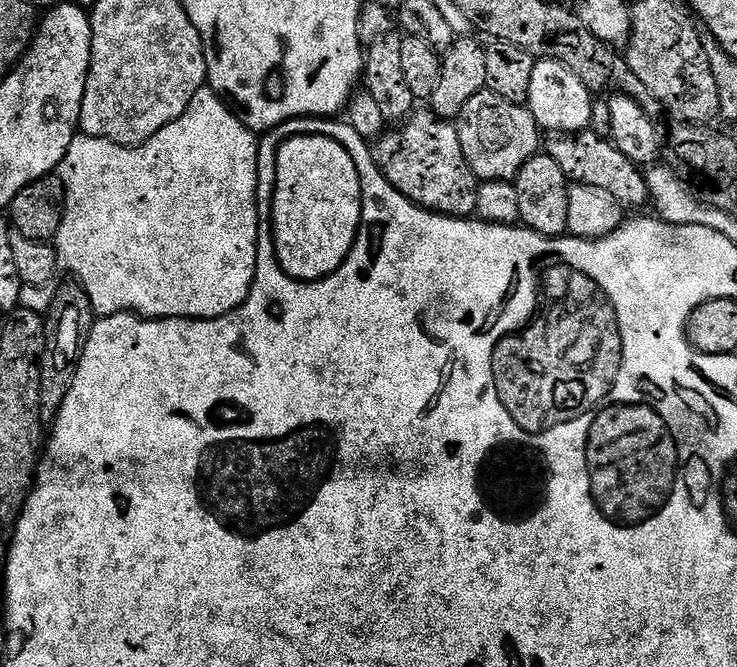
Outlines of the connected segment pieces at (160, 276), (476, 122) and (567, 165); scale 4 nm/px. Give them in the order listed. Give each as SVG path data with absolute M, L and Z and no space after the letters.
M207 86L200 88L198 94L194 94L182 118L158 130L158 134L154 134L154 138L150 138L145 144L129 146L115 144L106 138L76 135L70 142L70 150L66 150L66 158L62 158L58 169L60 181L64 184L64 217L54 241L59 267L76 275L73 277L86 290L92 303L92 311L97 317L130 312L157 320L213 320L230 314L248 301L256 277L260 241L260 215L256 204L256 185L260 174L259 157L257 133L243 124L222 97Z
M487 90L474 94L466 106L462 106L462 114L455 121L458 130L458 142L462 142L462 154L466 154L466 162L476 175L477 181L510 180L541 151L542 130L536 124L534 114L523 104L506 102L498 94Z
M592 131L573 132L571 134L560 134L549 139L546 144L546 154L562 166L562 170L568 175L569 181L586 186L598 186L612 194L625 210L640 208L649 203L648 177L635 164L618 150L611 139L599 137Z

